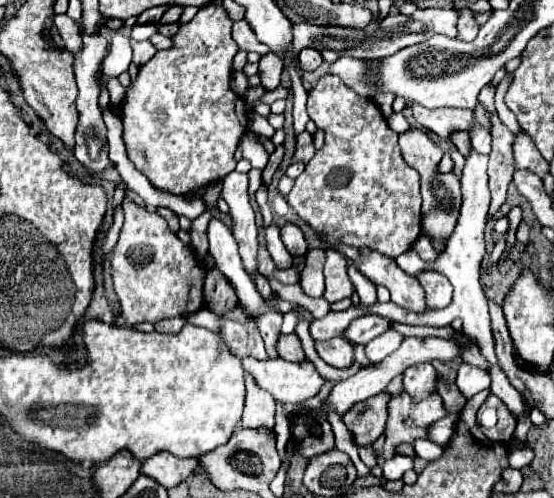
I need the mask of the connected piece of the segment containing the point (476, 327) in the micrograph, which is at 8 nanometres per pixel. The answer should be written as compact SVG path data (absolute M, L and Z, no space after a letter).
M472 150L470 156L466 158L466 166L464 166L462 178L460 178L462 196L464 196L462 210L460 210L460 218L458 218L458 224L456 224L454 234L450 236L450 240L448 240L448 244L446 244L446 250L438 256L438 260L436 260L436 262L424 262L416 252L411 249L395 259L398 266L409 275L414 275L426 269L442 272L448 280L452 280L454 296L452 296L452 304L450 304L450 306L446 306L444 310L432 310L432 312L426 312L426 314L410 314L408 310L402 310L402 308L396 306L394 302L386 302L386 304L376 302L374 306L368 306L366 310L358 310L358 308L352 306L352 308L348 308L346 312L328 312L324 318L314 320L314 322L310 324L310 334L312 334L312 338L316 338L316 340L330 340L330 338L334 338L334 336L340 336L354 318L358 318L358 316L362 316L362 314L368 314L368 312L378 312L378 314L382 314L382 316L386 316L386 318L392 318L392 322L398 320L398 322L414 324L414 326L448 326L450 320L462 318L462 320L464 320L464 334L478 340L480 352L484 354L484 358L486 358L488 364L490 364L492 394L496 394L496 396L510 408L512 414L520 416L522 410L524 410L522 398L520 398L520 392L510 384L510 380L506 378L506 374L504 374L504 372L500 370L500 366L498 366L498 360L496 360L496 354L494 354L494 338L492 338L492 330L490 330L488 304L486 304L486 296L484 296L484 290L482 290L482 284L480 284L480 264L482 264L482 258L484 258L484 226L486 226L488 208L490 208L490 190L488 190L488 184L486 184L486 180L488 180L486 166L488 166L488 156L482 156L482 154L478 154L476 150Z

